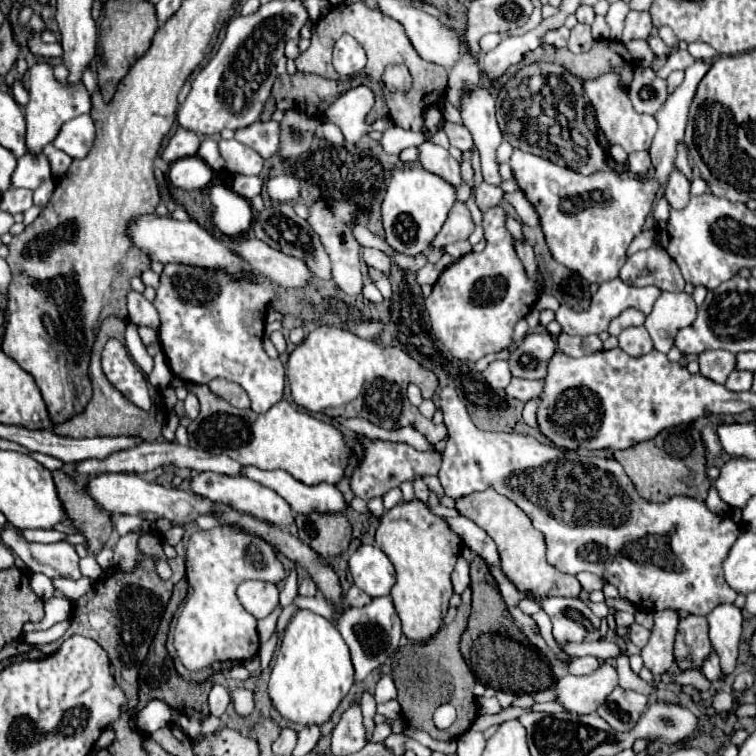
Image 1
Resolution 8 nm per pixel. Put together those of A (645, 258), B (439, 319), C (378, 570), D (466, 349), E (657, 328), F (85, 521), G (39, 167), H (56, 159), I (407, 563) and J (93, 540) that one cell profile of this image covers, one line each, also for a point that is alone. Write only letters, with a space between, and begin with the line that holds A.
A
B D
C
E
F J
G
H
I

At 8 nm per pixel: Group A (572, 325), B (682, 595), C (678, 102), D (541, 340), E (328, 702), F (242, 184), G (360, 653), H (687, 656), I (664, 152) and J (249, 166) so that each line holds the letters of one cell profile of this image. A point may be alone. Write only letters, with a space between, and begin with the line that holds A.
A
B
C I
D
E
F
G
H
J

